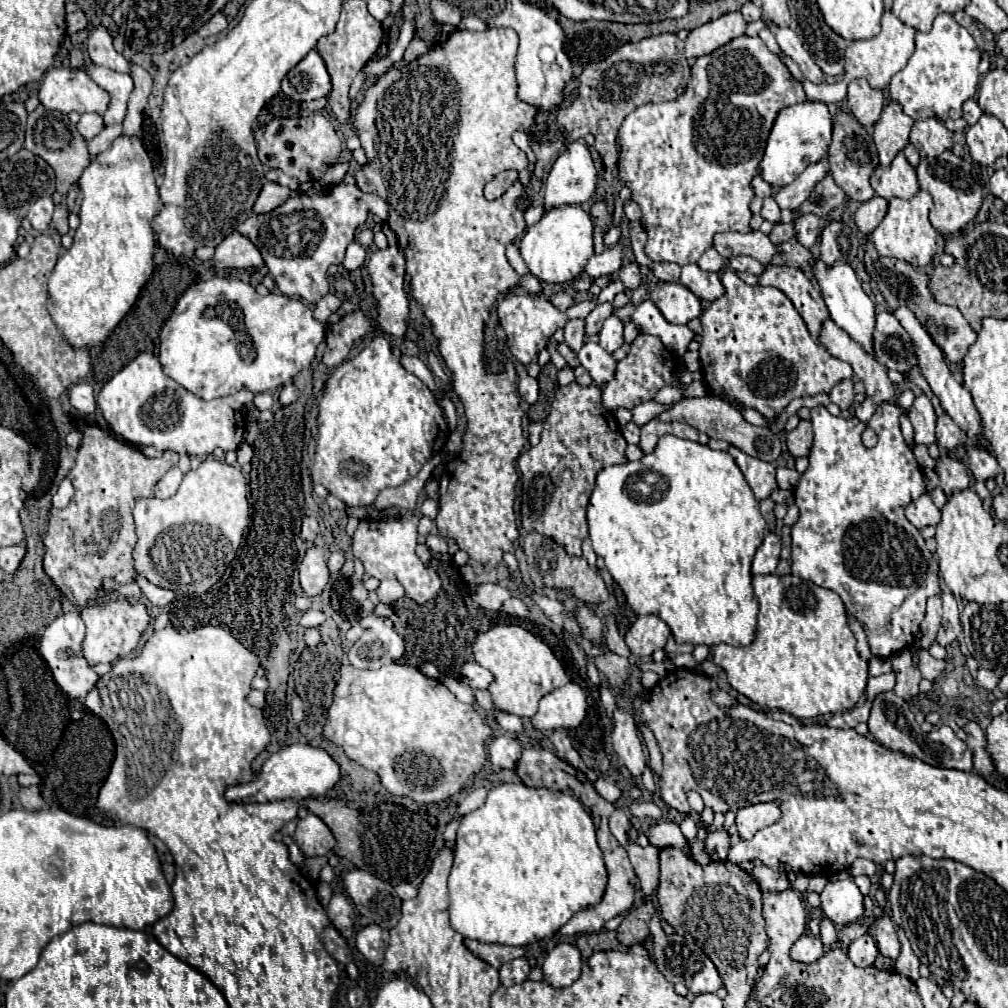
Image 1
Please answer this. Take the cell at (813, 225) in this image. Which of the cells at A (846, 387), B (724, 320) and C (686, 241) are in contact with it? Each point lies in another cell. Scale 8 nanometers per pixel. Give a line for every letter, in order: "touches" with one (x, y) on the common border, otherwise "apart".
A: apart
B: apart
C: apart

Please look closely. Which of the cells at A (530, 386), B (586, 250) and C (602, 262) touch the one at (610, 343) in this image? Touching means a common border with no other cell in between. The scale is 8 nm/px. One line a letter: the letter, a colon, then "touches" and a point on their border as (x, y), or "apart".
A: apart
B: apart
C: apart

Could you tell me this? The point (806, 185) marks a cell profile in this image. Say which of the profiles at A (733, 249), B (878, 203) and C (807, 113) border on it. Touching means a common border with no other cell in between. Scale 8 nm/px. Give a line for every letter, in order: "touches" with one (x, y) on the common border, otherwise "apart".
A: apart
B: apart
C: touches (804, 170)

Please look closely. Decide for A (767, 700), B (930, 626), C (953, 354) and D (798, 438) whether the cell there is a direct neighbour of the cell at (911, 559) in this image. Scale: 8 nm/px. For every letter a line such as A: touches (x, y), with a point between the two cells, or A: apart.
A: touches (824, 588)
B: touches (923, 616)
C: apart
D: touches (813, 437)

